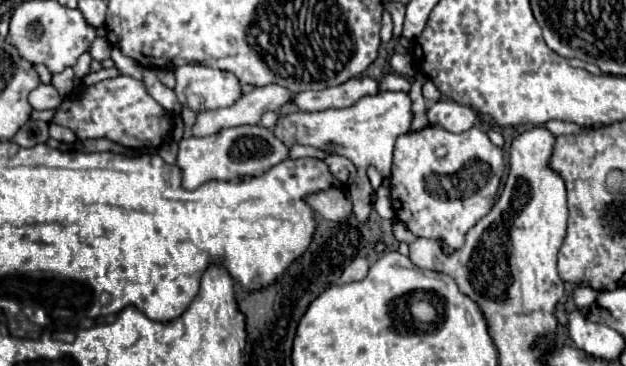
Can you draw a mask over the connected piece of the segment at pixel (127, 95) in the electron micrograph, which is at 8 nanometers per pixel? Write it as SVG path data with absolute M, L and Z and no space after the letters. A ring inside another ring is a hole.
M117 76L107 78L93 88L87 88L85 94L75 98L65 98L61 106L57 108L57 114L53 118L55 124L61 124L65 128L71 128L79 140L89 138L117 138L119 134L127 134L133 138L139 138L141 142L159 146L165 140L171 138L171 116L169 112L157 104L149 94L143 82L131 78L131 76ZM77 102L77 112L75 104Z

